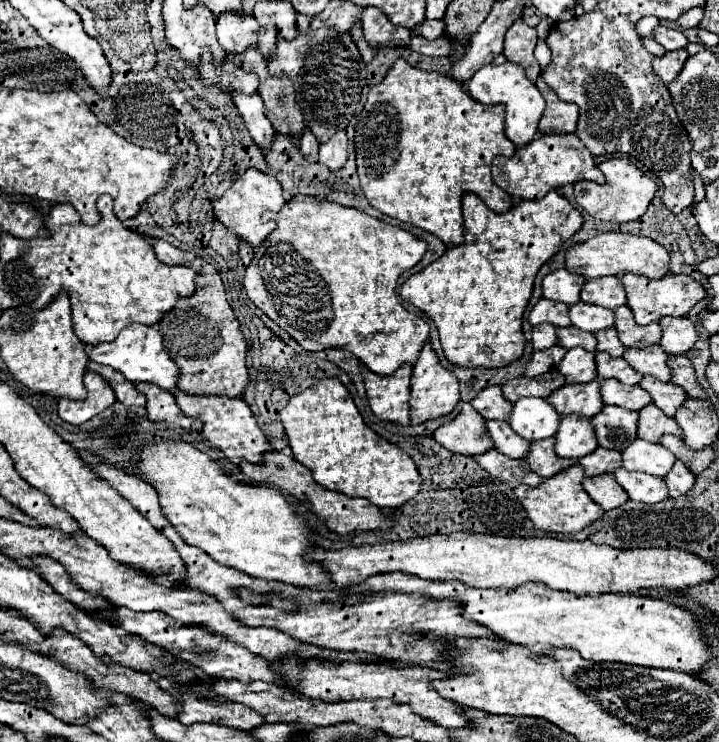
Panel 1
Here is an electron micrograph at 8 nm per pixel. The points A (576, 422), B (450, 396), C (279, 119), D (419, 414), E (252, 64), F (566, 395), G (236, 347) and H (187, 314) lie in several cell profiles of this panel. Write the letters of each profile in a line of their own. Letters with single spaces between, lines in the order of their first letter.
A
B D
C E
F
G H

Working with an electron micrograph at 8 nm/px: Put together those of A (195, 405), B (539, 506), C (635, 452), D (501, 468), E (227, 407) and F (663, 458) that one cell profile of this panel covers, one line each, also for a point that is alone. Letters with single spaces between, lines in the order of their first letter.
A E
B
C F
D

